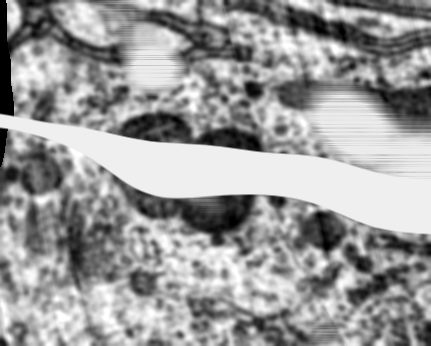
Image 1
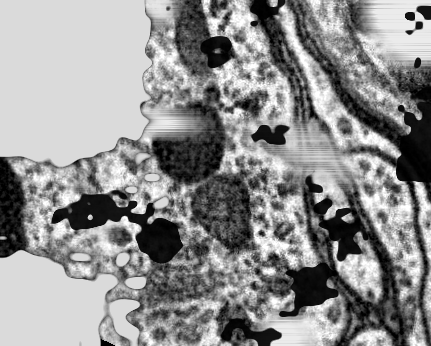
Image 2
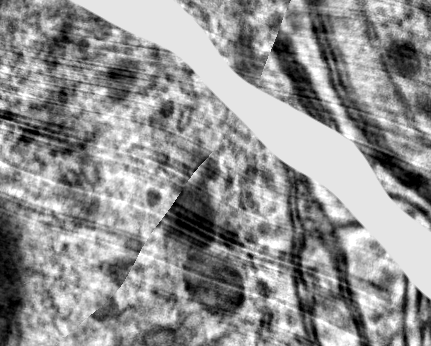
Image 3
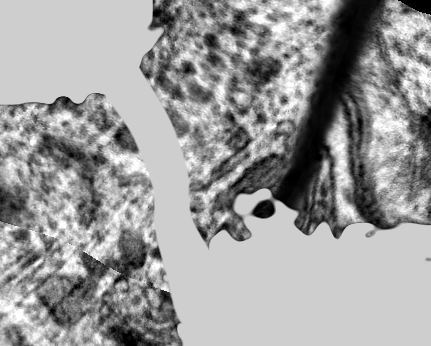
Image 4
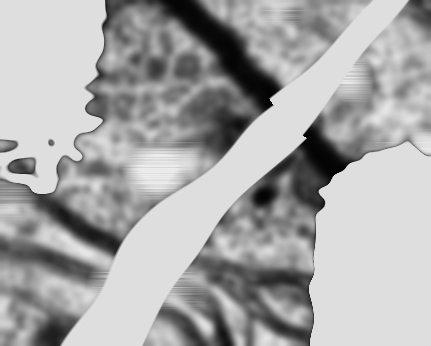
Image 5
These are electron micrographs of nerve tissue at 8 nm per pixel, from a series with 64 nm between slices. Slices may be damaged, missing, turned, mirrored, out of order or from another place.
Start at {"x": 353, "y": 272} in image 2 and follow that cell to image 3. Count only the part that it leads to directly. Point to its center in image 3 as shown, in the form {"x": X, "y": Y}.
{"x": 339, "y": 339}

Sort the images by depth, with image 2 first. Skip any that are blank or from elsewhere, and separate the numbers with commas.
2, 1, 3, 5, 4

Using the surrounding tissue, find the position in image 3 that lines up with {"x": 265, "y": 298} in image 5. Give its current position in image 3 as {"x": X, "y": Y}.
{"x": 315, "y": 239}

